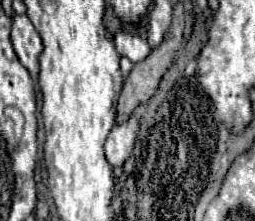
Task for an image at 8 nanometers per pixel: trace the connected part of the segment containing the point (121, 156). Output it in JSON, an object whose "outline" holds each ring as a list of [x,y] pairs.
{"outline":[[[135,110],[127,122],[113,126],[113,130],[105,142],[105,156],[111,166],[123,164],[129,158],[129,154],[133,152],[137,130],[139,130],[137,114],[139,114],[139,110]]]}

